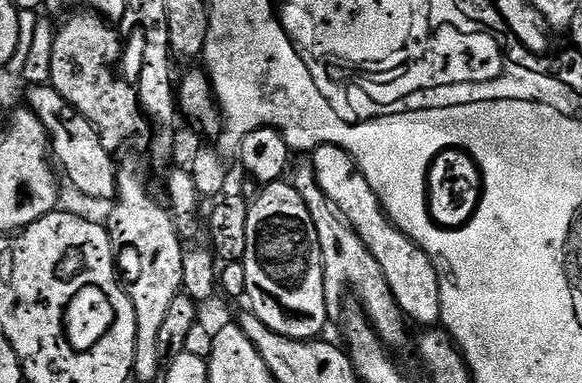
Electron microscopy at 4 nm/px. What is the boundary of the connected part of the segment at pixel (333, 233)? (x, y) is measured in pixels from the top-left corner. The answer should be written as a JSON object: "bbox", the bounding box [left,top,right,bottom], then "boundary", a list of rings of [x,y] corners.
{"bbox":[289,161,409,349],"boundary":[[[310,161],[298,163],[294,164],[290,172],[289,182],[295,186],[297,193],[301,193],[301,201],[305,201],[305,209],[309,209],[313,225],[317,225],[317,241],[321,241],[321,261],[325,273],[325,305],[328,320],[335,321],[339,314],[344,314],[343,294],[346,291],[356,291],[363,302],[362,314],[367,316],[382,343],[386,343],[391,349],[405,346],[409,320],[397,305],[389,289],[389,281],[385,281],[385,273],[381,273],[381,265],[377,265],[377,257],[369,253],[369,245],[361,241],[351,222],[335,208],[329,197],[325,197],[321,185],[317,185],[314,165]]]}

